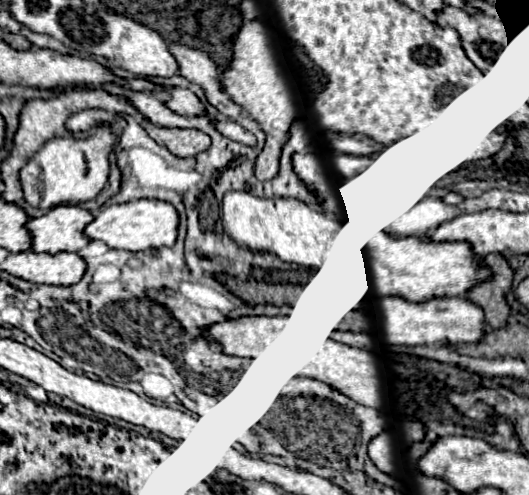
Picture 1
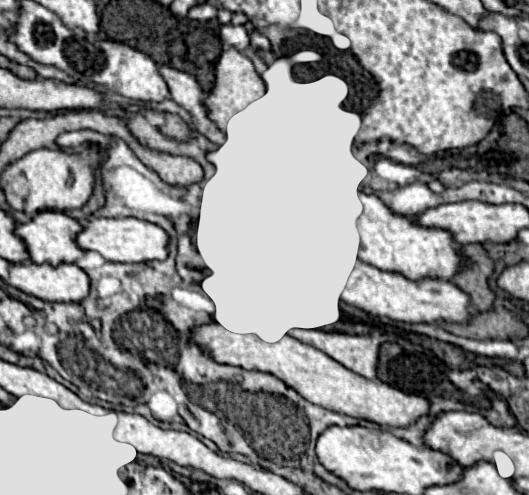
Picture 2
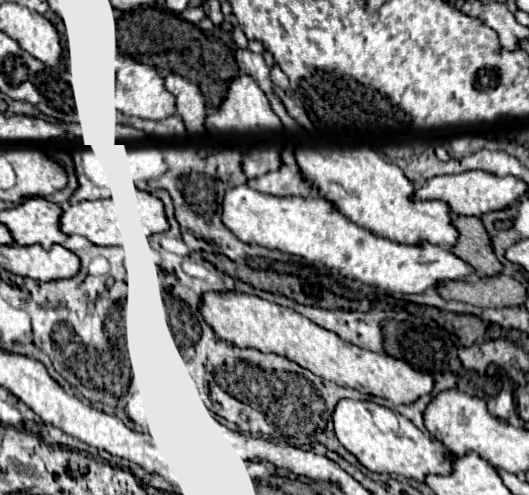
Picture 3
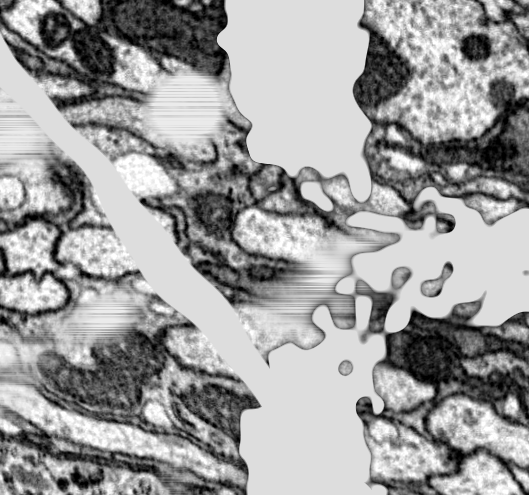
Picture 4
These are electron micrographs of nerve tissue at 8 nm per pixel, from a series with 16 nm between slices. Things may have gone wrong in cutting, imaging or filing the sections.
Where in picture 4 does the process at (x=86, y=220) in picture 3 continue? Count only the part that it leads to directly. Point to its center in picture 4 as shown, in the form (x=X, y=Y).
(x=102, y=253)

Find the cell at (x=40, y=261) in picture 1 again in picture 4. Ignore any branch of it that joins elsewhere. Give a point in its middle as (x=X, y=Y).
(x=22, y=293)

